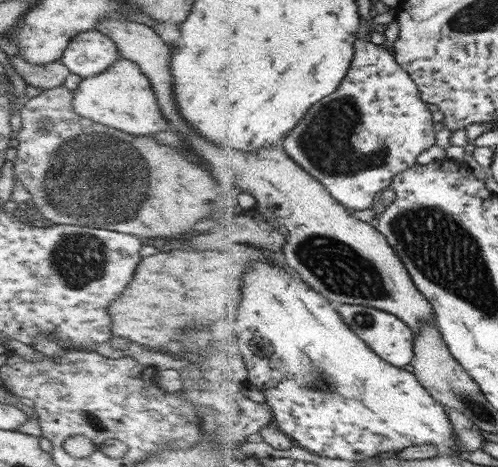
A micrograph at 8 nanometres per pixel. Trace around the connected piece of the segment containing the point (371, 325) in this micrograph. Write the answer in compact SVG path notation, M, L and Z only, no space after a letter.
M343 304L339 308L344 320L371 346L382 358L393 366L404 368L415 362L415 330L404 319L385 310L359 304Z

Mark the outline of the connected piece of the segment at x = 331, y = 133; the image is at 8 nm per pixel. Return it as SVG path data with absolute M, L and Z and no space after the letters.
M360 39L355 45L355 61L340 89L318 102L283 142L288 155L319 178L351 211L375 209L379 195L392 188L395 177L416 165L418 158L439 141L439 132L436 132L439 116L432 113L429 102L424 101L420 92L419 83L397 61L395 53L373 40Z

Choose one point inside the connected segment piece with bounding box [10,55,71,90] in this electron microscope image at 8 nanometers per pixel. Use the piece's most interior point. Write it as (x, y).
(53, 74)

